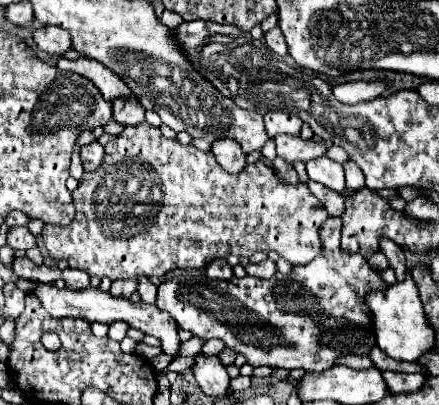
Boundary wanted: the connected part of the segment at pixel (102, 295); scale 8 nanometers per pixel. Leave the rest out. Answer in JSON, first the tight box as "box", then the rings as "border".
{"box":[34,282,180,356],"border":[[[36,282],[34,294],[40,298],[44,310],[48,310],[50,316],[56,316],[56,318],[72,316],[72,318],[84,318],[88,322],[104,322],[104,324],[112,324],[116,320],[122,320],[128,326],[142,330],[144,334],[156,336],[162,342],[162,350],[166,354],[176,356],[176,352],[178,352],[180,338],[178,338],[176,322],[172,320],[172,316],[168,316],[166,312],[158,310],[152,304],[144,304],[144,302],[134,304],[130,300],[116,298],[110,292],[102,292],[98,288],[84,288],[84,290],[68,290],[68,288],[64,288],[64,290],[58,290],[54,284],[40,284],[40,282]]]}

